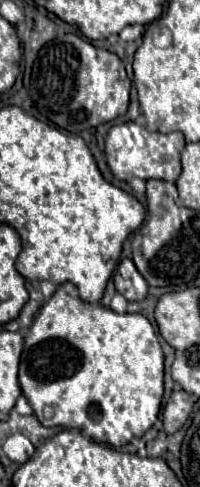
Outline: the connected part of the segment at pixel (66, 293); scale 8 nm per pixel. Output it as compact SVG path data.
M62 283L56 293L48 299L48 303L40 309L40 315L34 319L30 333L28 333L28 341L24 341L24 351L22 351L22 359L20 359L20 387L22 387L22 395L28 399L28 403L34 409L34 415L38 417L38 421L44 427L66 427L66 429L80 429L86 437L98 441L98 443L108 443L112 447L122 447L128 441L132 441L134 437L142 437L158 419L160 413L160 405L162 405L162 395L164 395L164 353L162 347L158 343L156 331L150 325L150 321L140 315L140 313L114 313L112 309L102 307L100 303L84 303L78 295L78 289L74 287L74 283Z

